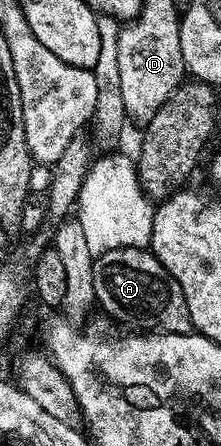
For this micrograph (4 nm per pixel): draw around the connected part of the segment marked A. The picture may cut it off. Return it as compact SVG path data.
M120 247L96 256L93 261L95 303L102 307L125 329L137 333L161 332L170 335L187 335L194 330L193 322L179 289L179 281L155 258L152 250L140 247Z

